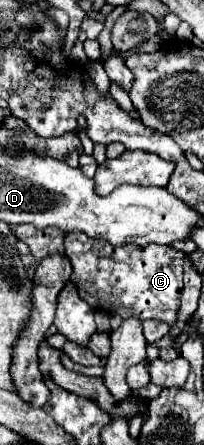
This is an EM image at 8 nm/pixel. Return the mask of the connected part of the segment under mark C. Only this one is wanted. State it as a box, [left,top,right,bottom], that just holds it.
[65,232,183,328]

